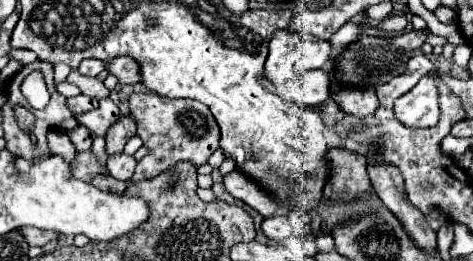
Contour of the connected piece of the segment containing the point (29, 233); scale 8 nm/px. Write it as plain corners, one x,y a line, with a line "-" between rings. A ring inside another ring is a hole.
23,227
19,231
29,245
45,245
45,243
57,239
55,231
43,231
43,229
35,229
35,227

